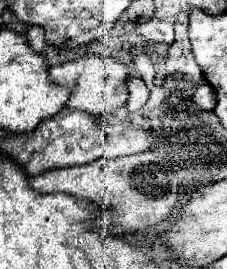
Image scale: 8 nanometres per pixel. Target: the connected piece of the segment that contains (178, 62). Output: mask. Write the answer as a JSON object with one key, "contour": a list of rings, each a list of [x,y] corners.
{"contour":[[[174,24],[174,30],[176,30],[176,48],[172,44],[172,48],[168,48],[168,54],[166,54],[166,70],[164,70],[164,76],[186,76],[194,82],[194,88],[198,88],[200,84],[204,84],[204,78],[202,78],[202,70],[198,68],[190,48],[186,48],[184,44],[190,44],[188,42],[188,32],[186,32],[186,26],[182,24]]]}

